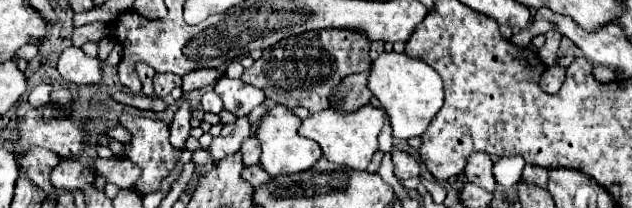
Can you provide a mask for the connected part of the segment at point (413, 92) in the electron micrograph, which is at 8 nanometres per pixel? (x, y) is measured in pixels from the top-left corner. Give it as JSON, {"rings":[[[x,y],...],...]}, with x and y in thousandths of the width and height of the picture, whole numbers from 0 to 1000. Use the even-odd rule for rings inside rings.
{"rings":[[[623,245],[604,255],[589,303],[582,418],[601,476],[604,514],[614,534],[620,591],[620,649],[630,668],[665,659],[703,495],[703,428],[696,361],[674,293],[642,274],[639,255]]]}

